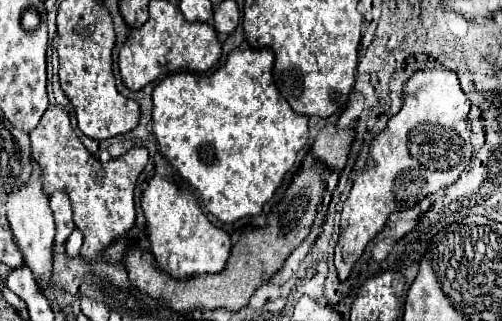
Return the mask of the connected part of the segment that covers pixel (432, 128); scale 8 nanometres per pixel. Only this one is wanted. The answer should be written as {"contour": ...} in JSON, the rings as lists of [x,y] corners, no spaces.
{"contour":[[[442,65],[420,69],[406,81],[402,109],[370,145],[370,161],[374,161],[374,167],[356,173],[342,207],[340,239],[334,255],[340,281],[348,279],[364,247],[382,231],[390,213],[414,207],[426,195],[454,183],[466,169],[472,157],[468,111],[470,101],[458,85],[458,75]]]}

